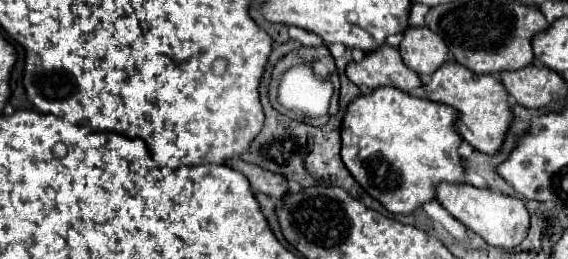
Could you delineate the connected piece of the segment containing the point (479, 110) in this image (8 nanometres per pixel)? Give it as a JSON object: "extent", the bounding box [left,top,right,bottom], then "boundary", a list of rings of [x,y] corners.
{"extent":[424,61,514,155],"boundary":[[[450,61],[448,65],[442,65],[434,75],[428,85],[424,85],[428,91],[430,99],[436,103],[450,105],[460,111],[460,119],[456,123],[458,133],[468,141],[476,151],[480,153],[490,153],[496,155],[508,135],[508,129],[514,121],[512,105],[510,105],[510,95],[502,81],[494,75],[476,75],[464,65],[458,65],[456,61]]]}

